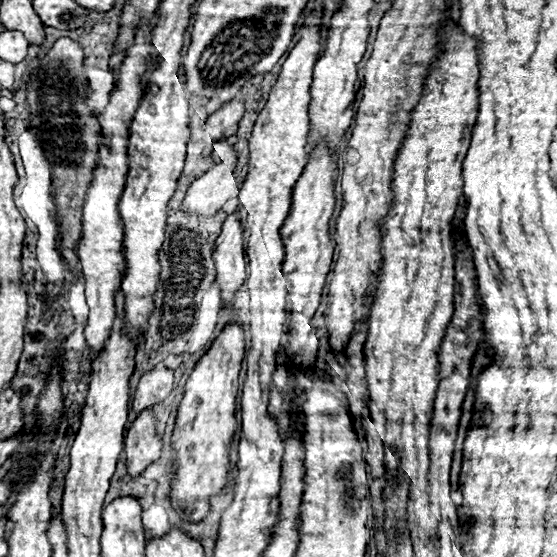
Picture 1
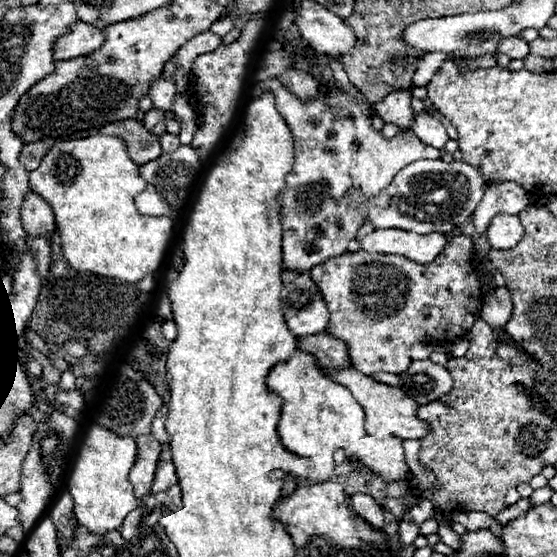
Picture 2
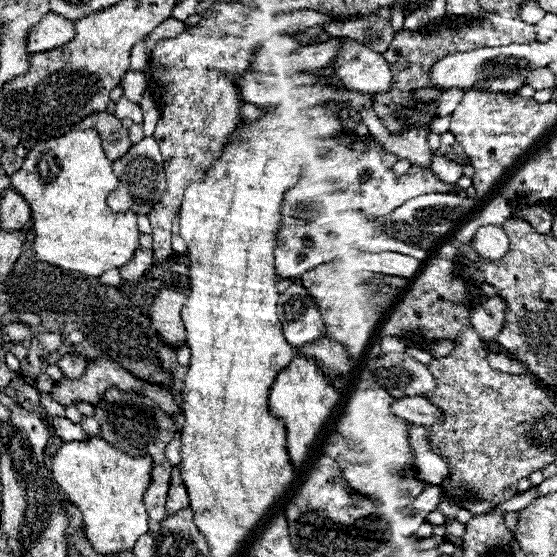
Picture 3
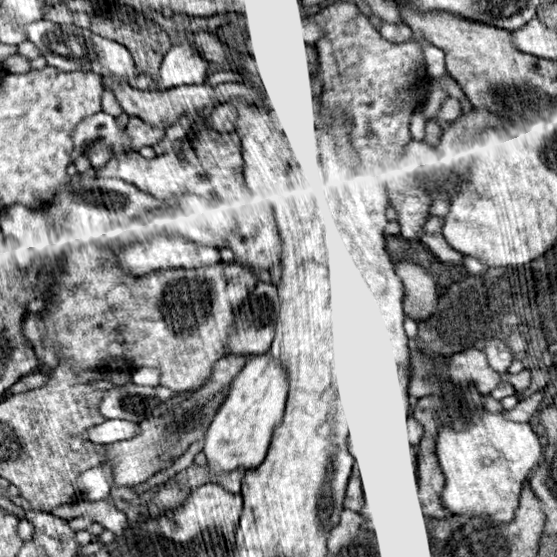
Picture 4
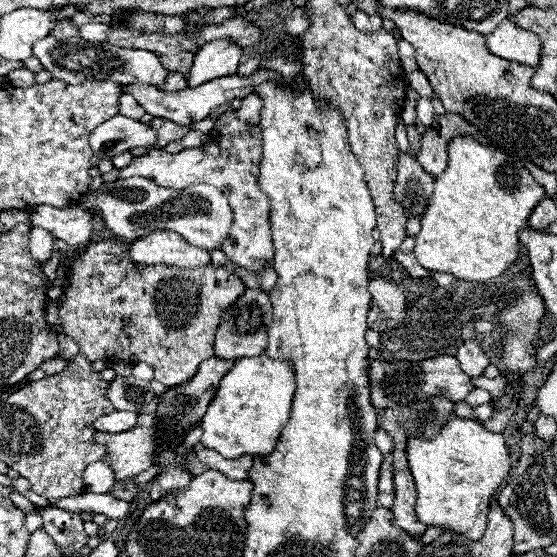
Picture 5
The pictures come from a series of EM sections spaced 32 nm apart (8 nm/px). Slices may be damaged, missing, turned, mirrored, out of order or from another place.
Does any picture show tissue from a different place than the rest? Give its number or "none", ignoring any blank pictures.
1

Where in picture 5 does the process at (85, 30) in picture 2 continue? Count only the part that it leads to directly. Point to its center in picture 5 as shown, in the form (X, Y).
(509, 42)

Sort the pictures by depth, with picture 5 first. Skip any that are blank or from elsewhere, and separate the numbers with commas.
5, 4, 3, 2

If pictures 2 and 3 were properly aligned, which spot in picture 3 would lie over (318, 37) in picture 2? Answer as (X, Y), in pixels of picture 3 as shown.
(353, 75)

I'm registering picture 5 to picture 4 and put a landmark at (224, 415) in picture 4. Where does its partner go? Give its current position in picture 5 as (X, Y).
(217, 410)

